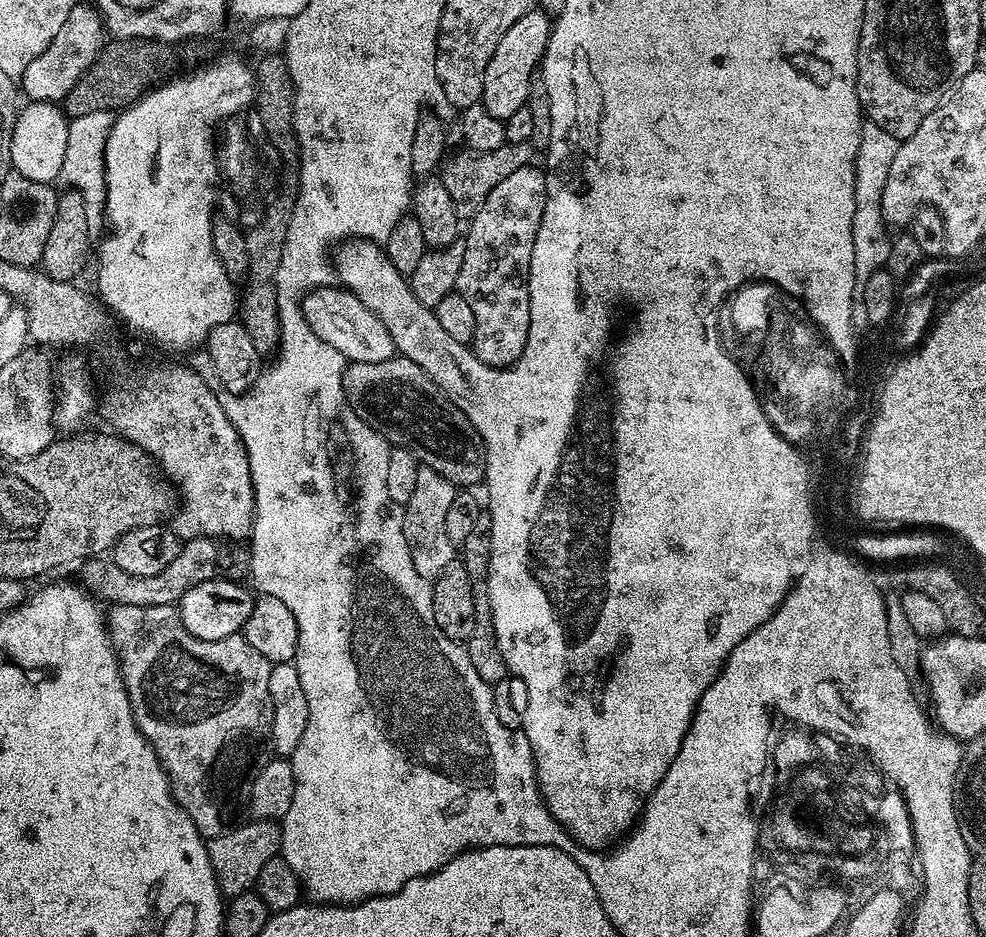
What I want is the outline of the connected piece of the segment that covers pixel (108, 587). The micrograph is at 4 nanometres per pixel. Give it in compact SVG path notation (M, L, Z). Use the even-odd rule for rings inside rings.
M199 536L193 540L183 541L178 558L162 570L162 574L126 574L126 570L118 570L108 558L93 558L83 561L85 589L97 601L105 605L125 604L126 606L166 606L179 605L186 590L194 590L202 582L222 580L225 578L244 578L249 575L249 553L240 546L222 540L212 540L208 536ZM244 576L244 577L240 577ZM105 600L105 601L104 601Z

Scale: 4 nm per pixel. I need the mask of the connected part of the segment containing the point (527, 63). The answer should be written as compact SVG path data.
M533 10L522 14L522 18L518 18L518 22L514 22L514 26L506 30L506 34L502 34L502 42L498 42L490 62L486 62L482 86L482 103L494 118L504 121L510 118L510 114L515 114L527 105L530 86L534 79L532 71L541 67L552 26L553 21L549 13Z

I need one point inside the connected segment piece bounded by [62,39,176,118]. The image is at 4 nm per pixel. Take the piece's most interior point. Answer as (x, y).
(123, 71)

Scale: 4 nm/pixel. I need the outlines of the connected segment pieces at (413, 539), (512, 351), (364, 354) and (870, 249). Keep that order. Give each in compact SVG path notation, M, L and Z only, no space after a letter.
M420 467L418 479L414 485L410 502L403 505L404 509L404 533L406 534L406 546L410 546L410 558L414 561L414 570L422 574L422 578L434 581L446 566L454 559L454 545L450 538L446 538L446 514L450 502L454 502L457 494L457 487L438 470L433 468Z
M529 166L522 170L514 170L514 174L510 174L503 182L498 182L498 186L494 186L494 190L490 190L490 194L486 194L486 202L482 202L480 209L471 217L470 223L467 225L466 235L463 237L464 253L462 254L462 270L458 270L458 278L456 279L455 291L459 292L462 298L466 298L466 302L470 302L470 310L474 314L474 338L470 345L475 356L482 362L486 362L495 368L509 368L517 358L522 354L522 350L526 346L526 338L530 330L530 298L528 297L528 271L530 270L530 258L534 250L534 238L538 234L538 226L542 222L542 214L544 213L544 203L548 197L546 190L546 176L543 171L540 172L536 166Z
M321 286L311 289L302 296L304 317L322 338L322 342L330 342L338 354L344 356L345 361L357 364L358 362L384 362L397 355L394 338L390 338L390 330L382 326L382 322L373 312L366 310L362 302L343 286Z
M871 122L861 123L860 141L858 142L858 158L854 170L854 195L856 196L856 260L858 274L867 278L870 274L880 271L882 262L888 260L891 239L886 235L886 225L882 214L882 192L886 190L886 178L890 178L890 165L894 163L894 154L898 154L900 141L894 134L886 134L882 126Z

